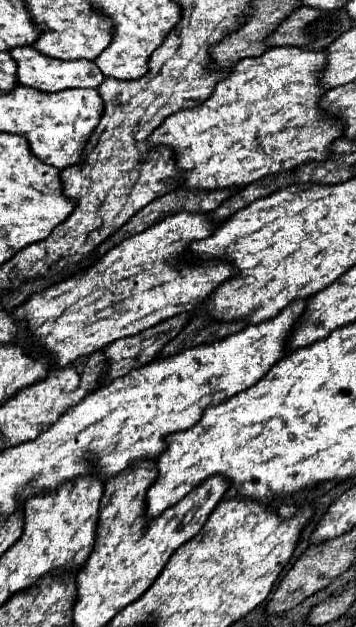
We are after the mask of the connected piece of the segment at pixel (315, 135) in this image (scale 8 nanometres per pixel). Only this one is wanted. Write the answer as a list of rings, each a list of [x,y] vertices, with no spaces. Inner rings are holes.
[[[272,47],[260,57],[240,59],[230,71],[228,79],[216,83],[212,95],[198,107],[170,115],[158,129],[152,131],[148,143],[152,147],[170,147],[176,167],[184,173],[182,189],[212,191],[212,189],[240,189],[248,183],[260,181],[280,171],[292,171],[302,163],[324,161],[328,147],[340,137],[340,131],[316,115],[316,99],[324,91],[316,87],[316,71],[320,71],[324,55],[320,51],[296,51],[296,47]]]

